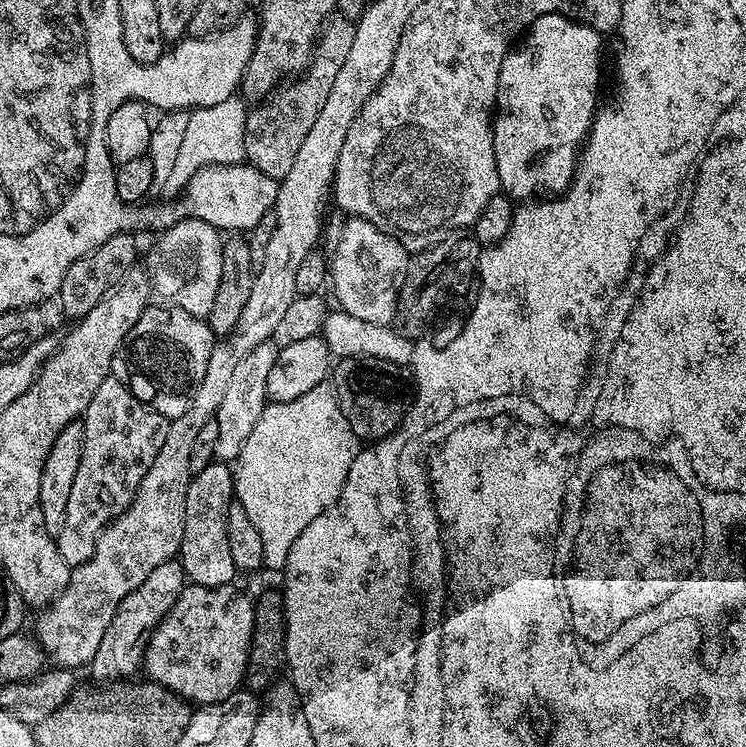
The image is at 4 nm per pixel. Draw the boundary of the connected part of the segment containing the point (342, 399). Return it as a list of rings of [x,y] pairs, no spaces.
[[[382,358],[337,359],[330,372],[330,383],[336,390],[338,406],[350,422],[357,441],[375,442],[385,440],[391,432],[400,427],[414,395],[414,384],[405,369]]]

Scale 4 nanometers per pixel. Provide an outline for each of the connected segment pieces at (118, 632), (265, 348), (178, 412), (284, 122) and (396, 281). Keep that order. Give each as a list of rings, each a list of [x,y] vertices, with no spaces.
[[[173,558],[162,562],[162,566],[154,569],[146,578],[146,582],[138,586],[138,590],[122,598],[118,610],[114,610],[114,618],[110,618],[110,626],[106,626],[106,634],[102,634],[102,642],[94,653],[90,665],[90,671],[96,682],[124,682],[135,677],[132,676],[135,672],[141,671],[148,637],[166,618],[174,602],[178,602],[185,587],[184,567],[179,559]]]
[[[271,342],[254,346],[246,358],[233,371],[232,380],[226,394],[222,397],[222,406],[218,406],[215,420],[218,422],[218,439],[214,442],[214,457],[220,462],[234,462],[246,446],[246,438],[250,438],[250,430],[254,430],[254,422],[262,418],[262,410],[266,407],[266,382],[270,379],[270,370],[274,370],[278,349]]]
[[[149,306],[142,318],[134,322],[134,330],[126,334],[112,359],[110,372],[115,379],[127,384],[134,398],[149,404],[170,422],[186,414],[186,406],[190,406],[196,387],[202,382],[202,374],[206,374],[213,343],[212,328],[207,319],[186,314],[181,308]]]
[[[339,14],[321,28],[316,42],[316,50],[312,54],[312,62],[306,71],[295,77],[291,82],[285,82],[271,96],[259,101],[256,109],[251,109],[246,118],[246,134],[244,135],[244,154],[247,163],[270,178],[282,181],[294,167],[294,157],[310,134],[310,126],[318,118],[318,110],[322,110],[330,89],[334,87],[334,78],[338,78],[338,70],[342,70],[342,62],[346,62],[350,46],[354,43],[353,21]]]
[[[348,218],[345,221],[344,229],[336,240],[336,249],[330,252],[330,288],[336,291],[336,300],[340,303],[337,305],[346,314],[354,314],[354,318],[391,325],[396,319],[396,303],[400,297],[402,282],[408,273],[410,254],[396,237],[389,232],[380,231],[370,222],[359,218]]]

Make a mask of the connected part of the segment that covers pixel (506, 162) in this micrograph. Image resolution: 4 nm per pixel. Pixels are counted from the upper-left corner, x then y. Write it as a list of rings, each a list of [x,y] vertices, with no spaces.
[[[555,12],[538,17],[523,33],[519,43],[506,54],[498,74],[498,94],[496,95],[492,118],[492,137],[494,138],[494,162],[498,166],[500,186],[503,195],[513,201],[528,202],[541,194],[562,194],[571,184],[572,176],[576,173],[576,161],[580,159],[580,150],[588,138],[588,131],[592,128],[592,120],[596,117],[598,107],[596,95],[600,92],[600,40],[602,40],[601,33],[596,32],[590,26],[579,24],[577,20],[572,20],[569,16],[559,16]]]

